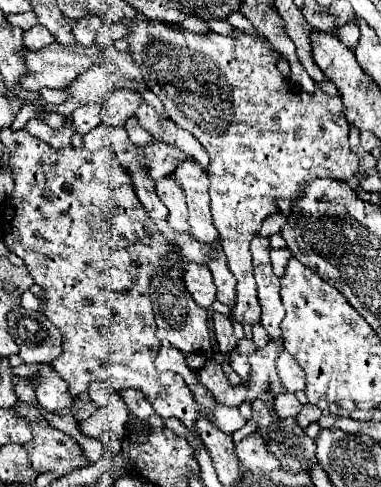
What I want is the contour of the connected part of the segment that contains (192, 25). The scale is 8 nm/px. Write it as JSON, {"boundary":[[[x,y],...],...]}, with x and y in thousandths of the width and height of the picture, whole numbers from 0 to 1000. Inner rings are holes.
{"boundary":[[[483,39],[472,47],[446,47],[446,55],[467,55],[467,64],[514,64],[514,68],[541,68],[551,64],[546,51],[530,39]]]}

